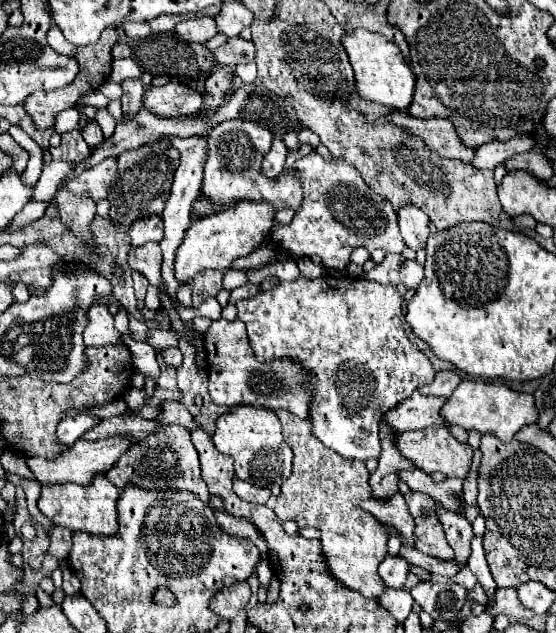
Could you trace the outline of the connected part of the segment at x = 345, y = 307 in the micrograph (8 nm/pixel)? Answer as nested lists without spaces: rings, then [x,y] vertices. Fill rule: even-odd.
[[[326,273],[318,279],[298,277],[294,281],[280,281],[270,291],[256,293],[250,299],[236,301],[238,319],[244,321],[248,331],[250,347],[258,361],[274,361],[278,357],[292,357],[302,363],[312,375],[312,401],[310,401],[310,421],[312,435],[316,435],[324,445],[352,459],[380,457],[380,437],[378,423],[380,417],[396,403],[404,401],[414,393],[418,385],[426,385],[434,377],[434,369],[428,357],[416,347],[414,341],[406,337],[402,327],[402,299],[404,285],[380,285],[376,281],[334,277]]]

